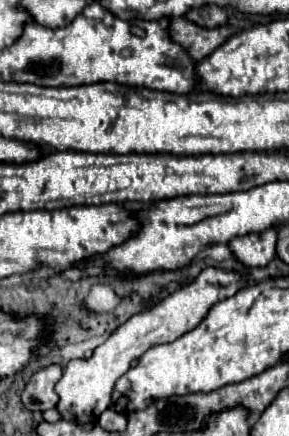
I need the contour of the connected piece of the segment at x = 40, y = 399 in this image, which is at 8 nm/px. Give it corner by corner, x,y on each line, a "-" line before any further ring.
51,364
51,366
45,366
41,368
39,372
35,372
25,390
21,392
21,400
23,404
33,410
33,412
43,412
43,410
49,410
49,408
55,408
59,396
55,394
55,384
59,382
63,370
61,366
57,364

